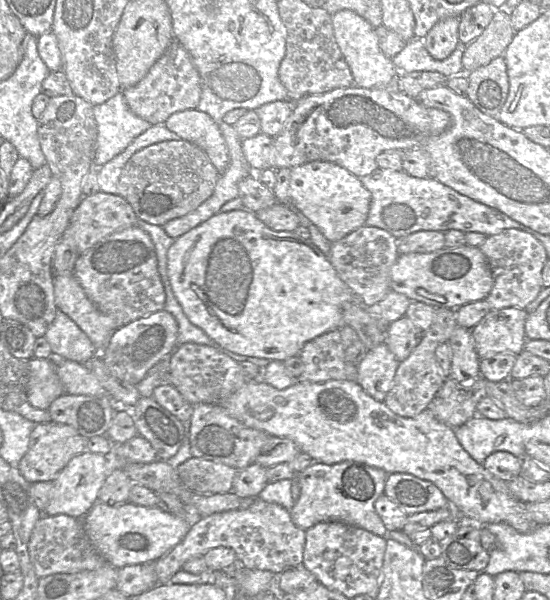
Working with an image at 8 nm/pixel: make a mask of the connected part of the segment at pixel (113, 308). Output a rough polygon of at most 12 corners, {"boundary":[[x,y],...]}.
{"boundary":[[136,226],[73,275],[115,329],[164,310],[155,247]]}

